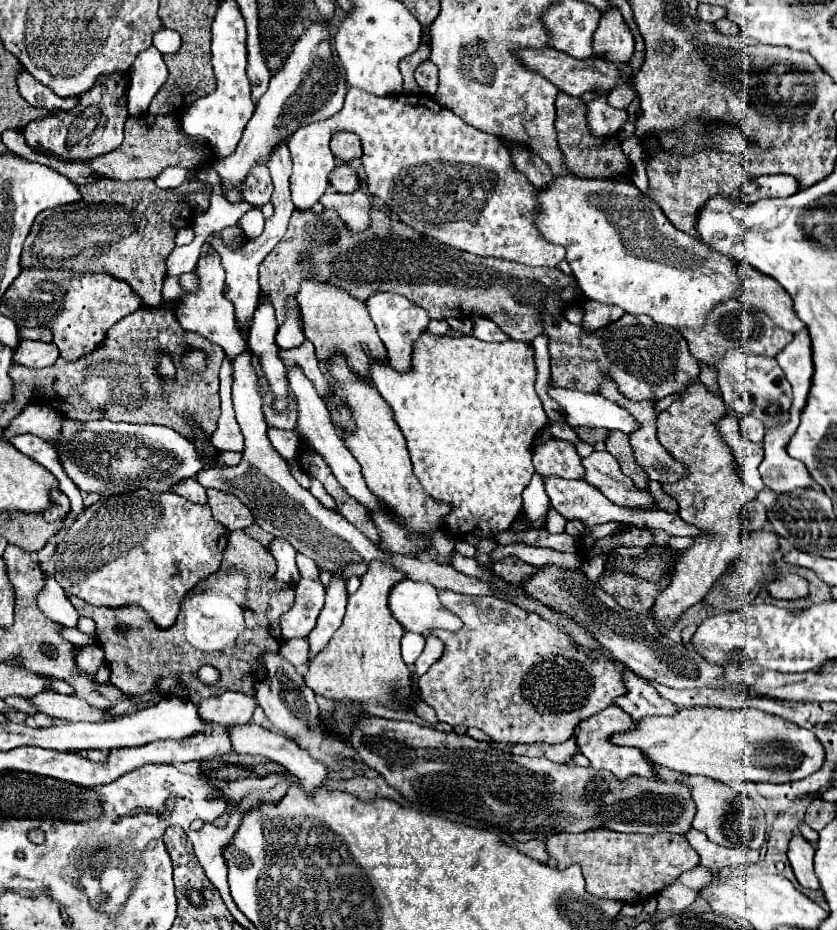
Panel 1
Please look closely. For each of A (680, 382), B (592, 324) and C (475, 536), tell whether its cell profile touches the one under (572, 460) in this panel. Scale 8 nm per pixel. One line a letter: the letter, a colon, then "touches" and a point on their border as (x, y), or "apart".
A: apart
B: apart
C: touches (532, 457)

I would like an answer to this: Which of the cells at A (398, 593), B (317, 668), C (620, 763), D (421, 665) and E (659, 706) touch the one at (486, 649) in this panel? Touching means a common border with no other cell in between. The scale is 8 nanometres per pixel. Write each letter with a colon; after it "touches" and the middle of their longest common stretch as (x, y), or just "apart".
A: touches (448, 610)
B: touches (417, 688)
C: touches (590, 716)
D: touches (440, 655)
E: touches (621, 681)

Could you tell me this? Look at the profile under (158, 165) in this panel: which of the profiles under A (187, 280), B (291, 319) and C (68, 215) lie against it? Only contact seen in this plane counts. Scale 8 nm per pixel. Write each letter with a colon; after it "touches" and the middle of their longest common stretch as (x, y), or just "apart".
A: apart
B: apart
C: touches (127, 180)

